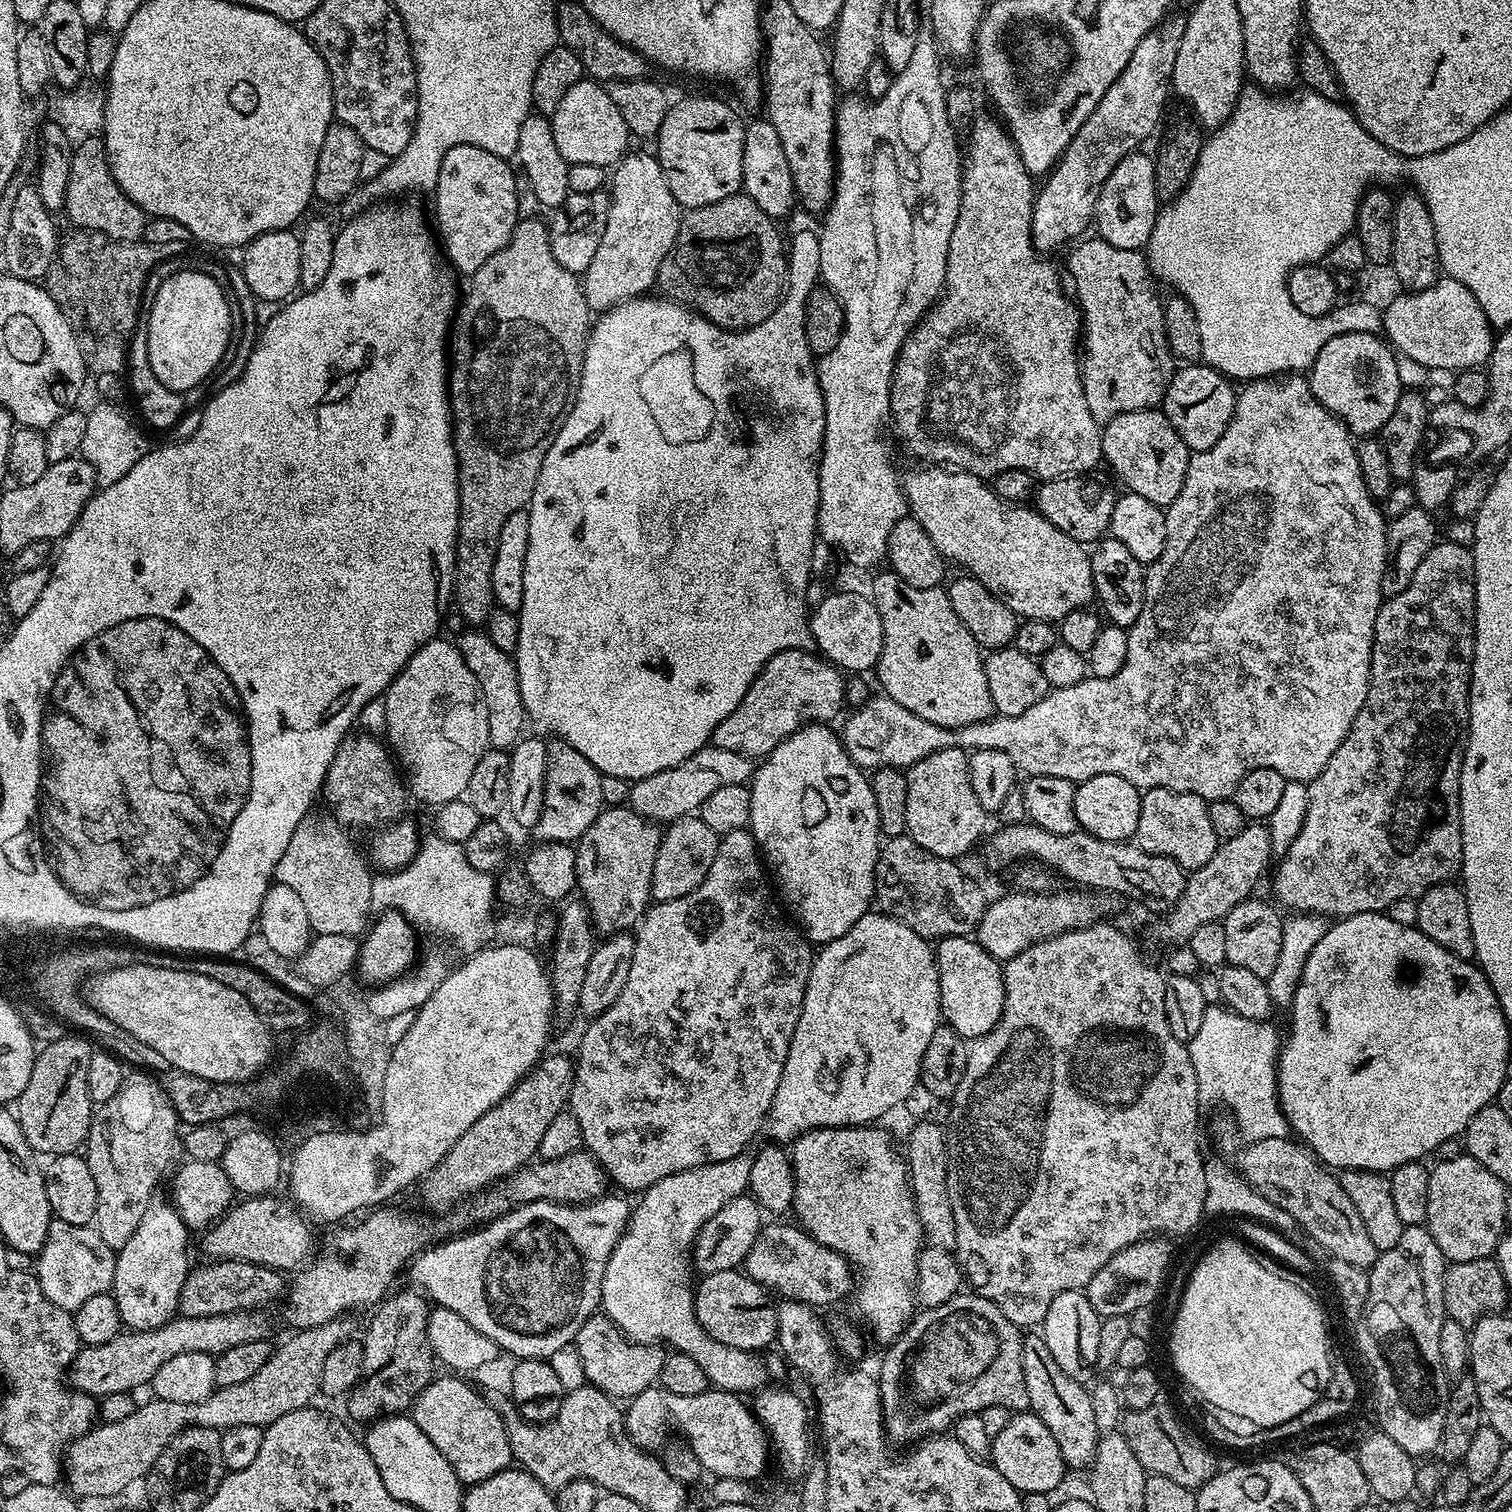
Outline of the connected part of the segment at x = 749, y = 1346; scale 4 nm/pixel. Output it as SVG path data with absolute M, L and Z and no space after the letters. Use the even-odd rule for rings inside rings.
M731 1268L701 1275L694 1295L696 1317L710 1338L718 1338L718 1342L726 1342L726 1346L755 1353L776 1340L778 1314L773 1297L761 1284L755 1284L744 1275L743 1271Z

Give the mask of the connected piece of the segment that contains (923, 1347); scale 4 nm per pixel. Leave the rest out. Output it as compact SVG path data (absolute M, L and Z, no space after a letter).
M957 1294L942 1305L917 1311L903 1332L883 1349L878 1383L884 1430L893 1445L919 1442L947 1433L958 1418L978 1414L984 1407L1002 1406L1009 1410L1028 1408L1026 1378L1022 1374L1024 1336L994 1302L975 1294Z

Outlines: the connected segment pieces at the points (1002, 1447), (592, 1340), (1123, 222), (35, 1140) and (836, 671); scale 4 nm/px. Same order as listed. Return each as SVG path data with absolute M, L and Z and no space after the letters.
M1024 1410L1013 1415L1006 1426L992 1437L990 1462L1021 1494L1026 1492L1055 1493L1055 1488L1064 1480L1066 1465L1054 1434L1042 1426L1042 1422L1031 1411Z
M603 1314L590 1317L580 1327L574 1349L581 1358L585 1381L620 1402L631 1400L659 1381L666 1355L665 1349L659 1343L639 1344L628 1339L620 1331L620 1327Z
M1137 150L1126 154L1126 158L1110 170L1110 178L1106 178L1098 194L1094 228L1100 231L1097 232L1099 239L1118 246L1118 250L1140 250L1147 245L1157 211L1156 162L1144 150Z
M65 1034L57 1041L43 1045L36 1053L36 1061L30 1070L30 1082L24 1084L20 1096L14 1102L14 1115L26 1134L26 1142L44 1158L70 1156L88 1138L92 1125L94 1105L90 1098L90 1058L94 1051L93 1041L80 1034Z
M782 650L762 666L760 673L754 678L750 690L734 706L734 710L714 730L710 744L711 747L722 750L734 750L734 754L763 758L774 750L790 734L794 734L799 728L813 722L832 722L832 719L840 712L840 707L845 707L844 686L846 680L841 669L828 663L816 652L803 652L802 650Z

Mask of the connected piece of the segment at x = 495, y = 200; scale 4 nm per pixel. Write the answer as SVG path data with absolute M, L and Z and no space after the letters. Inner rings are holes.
M454 146L454 150L446 150L446 158L442 158L442 166L438 170L438 182L434 189L436 196L436 224L438 240L442 245L443 255L448 255L447 263L457 273L471 274L478 266L486 263L486 258L498 254L506 242L510 242L512 233L518 227L518 198L514 198L514 182L517 173L505 157L490 154L490 150L482 150L482 146Z

